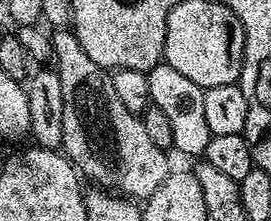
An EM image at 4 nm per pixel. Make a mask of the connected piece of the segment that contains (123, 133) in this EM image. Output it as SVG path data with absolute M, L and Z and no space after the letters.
M58 28L51 33L54 43L52 55L53 65L56 67L60 78L61 91L63 92L63 140L61 149L67 158L83 175L91 178L93 185L117 192L131 200L145 200L156 192L156 188L164 182L172 169L167 151L156 148L148 137L139 115L128 112L124 103L116 96L116 88L112 88L112 77L103 70L96 60L88 57L88 52L80 48L80 40L76 40L73 31L68 28Z

